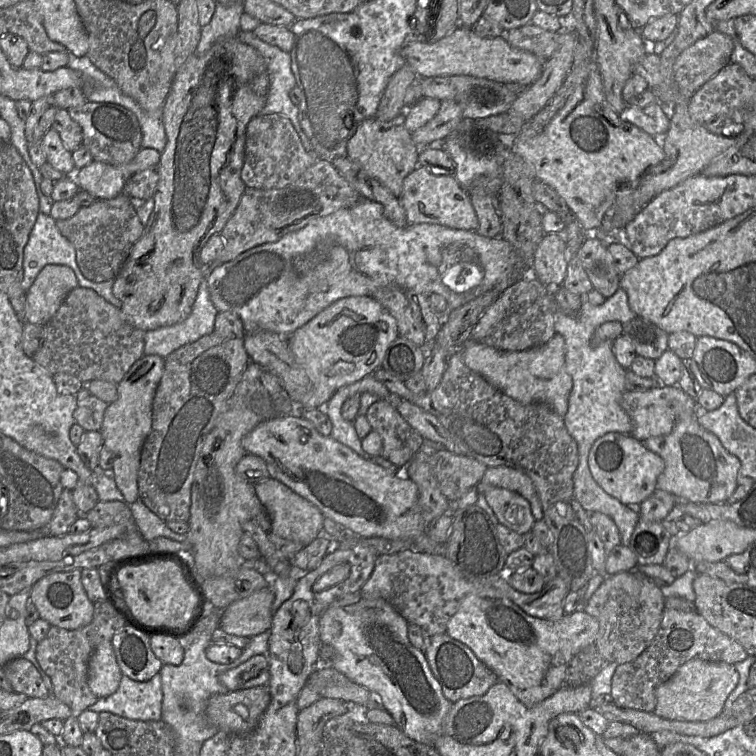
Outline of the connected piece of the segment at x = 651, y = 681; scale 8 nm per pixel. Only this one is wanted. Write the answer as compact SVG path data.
M664 608L659 629L648 647L634 660L616 668L611 681L611 700L620 708L653 712L657 687L670 679L684 663L701 659L734 665L747 655L739 643L712 627L698 613Z

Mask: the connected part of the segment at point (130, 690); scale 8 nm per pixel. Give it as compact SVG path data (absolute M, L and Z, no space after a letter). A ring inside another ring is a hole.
M160 674L145 682L132 680L126 675L122 675L117 691L110 696L99 698L87 710L97 713L110 712L131 720L159 721L162 717L162 702L163 691Z

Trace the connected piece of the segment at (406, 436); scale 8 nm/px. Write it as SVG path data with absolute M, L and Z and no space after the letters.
M384 399L373 403L365 414L382 440L381 456L403 469L423 446L423 438Z

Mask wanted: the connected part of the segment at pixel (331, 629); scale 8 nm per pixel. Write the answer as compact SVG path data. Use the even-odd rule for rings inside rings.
M359 592L348 594L333 602L322 613L319 620L319 637L321 644L333 650L333 659L329 665L331 668L376 695L380 707L391 715L394 724L407 737L422 744L434 745L452 703L444 697L425 652L414 647L409 641L408 622L392 605L382 598L365 598Z

